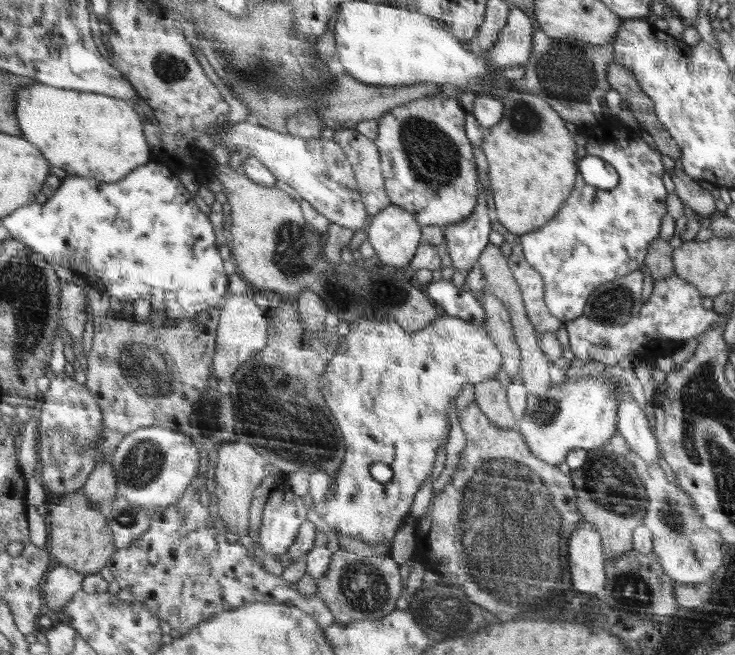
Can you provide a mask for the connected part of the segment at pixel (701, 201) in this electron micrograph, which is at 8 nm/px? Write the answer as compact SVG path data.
M674 167L670 170L670 176L675 184L675 193L686 205L691 207L697 215L711 216L718 214L716 209L716 193L713 188L695 181L682 169Z

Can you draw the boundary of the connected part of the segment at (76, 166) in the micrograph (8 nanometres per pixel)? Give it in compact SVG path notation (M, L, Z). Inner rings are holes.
M38 83L20 90L18 101L23 136L35 143L51 163L52 168L63 176L96 178L100 182L118 182L150 160L148 144L142 134L142 120L124 99Z

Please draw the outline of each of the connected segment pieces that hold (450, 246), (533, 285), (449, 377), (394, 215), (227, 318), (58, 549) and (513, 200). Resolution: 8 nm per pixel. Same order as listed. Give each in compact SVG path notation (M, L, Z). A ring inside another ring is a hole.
M480 183L480 196L475 212L455 225L442 226L444 246L452 259L452 267L466 273L477 267L478 258L488 246L492 216L485 190Z
M514 242L512 254L507 258L508 266L512 271L526 309L526 315L536 331L536 336L546 332L558 332L562 319L556 318L548 310L546 305L546 284L543 282L543 275L539 273L526 259L523 253L522 242Z
M444 314L437 318L430 326L425 326L422 330L414 332L406 331L398 322L392 319L383 319L380 322L376 320L360 320L352 322L349 325L349 333L342 338L339 343L339 348L336 350L334 357L331 359L325 372L322 374L322 393L326 397L328 408L332 412L336 424L340 427L343 437L347 441L346 460L340 466L335 478L331 478L326 470L318 470L309 474L309 492L313 500L313 509L318 512L319 516L334 529L337 533L346 534L352 538L364 541L369 545L384 544L391 542L398 530L398 526L405 518L409 517L411 506L414 502L414 497L422 482L427 479L434 467L437 449L446 446L448 443L448 434L450 425L448 424L448 407L450 400L456 400L462 387L468 383L475 385L476 383L485 382L496 376L502 368L502 358L500 350L496 342L490 337L483 326L478 326L474 323L466 322L466 320L458 317L448 316ZM375 462L384 462L393 470L392 479L386 484L378 482L370 475L370 466Z
M390 205L370 217L367 240L384 264L409 264L421 243L422 227L410 211Z
M248 295L231 296L223 302L224 307L219 311L219 322L217 326L218 341L212 370L213 378L218 381L228 380L237 373L240 366L244 366L251 358L266 347L266 318L260 312L260 308L254 304L254 300Z
M81 490L66 493L61 500L51 505L51 510L46 516L50 525L50 550L58 564L71 567L80 574L94 574L98 572L108 558L114 556L117 550L115 538L106 520L98 510L90 508L88 498Z
M509 90L504 100L504 114L498 124L489 128L482 141L482 152L488 161L490 174L490 194L494 200L494 218L512 234L521 235L539 229L556 216L563 208L564 201L572 196L572 188L576 180L576 144L570 138L562 118L554 112L554 108L534 93Z

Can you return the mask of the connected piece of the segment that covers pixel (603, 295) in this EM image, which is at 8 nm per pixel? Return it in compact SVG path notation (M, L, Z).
M644 272L634 273L598 286L590 294L583 316L606 324L624 324L639 313L642 306L642 282Z

